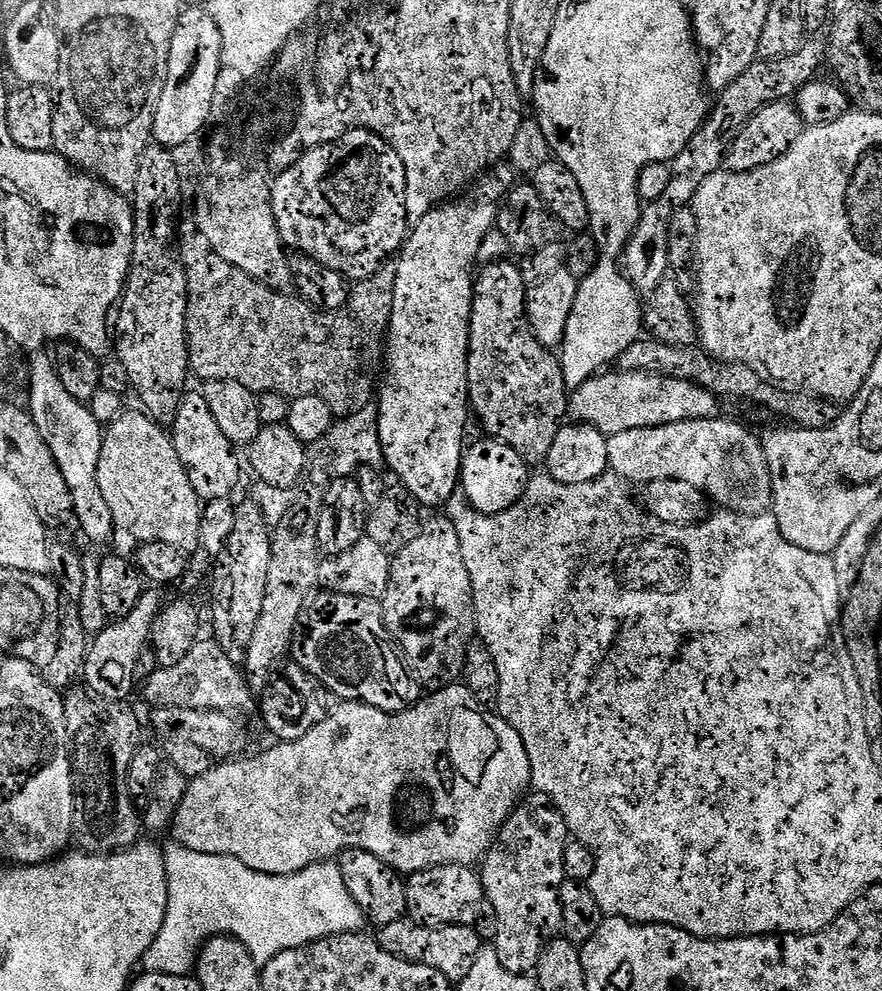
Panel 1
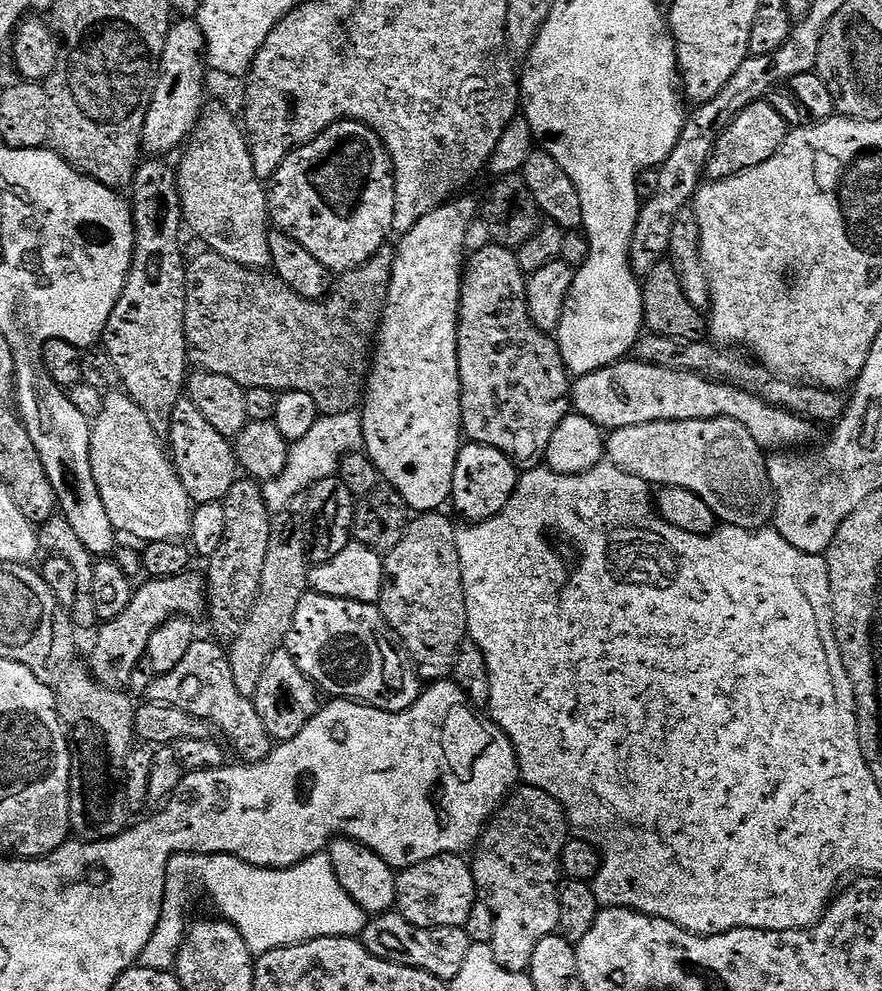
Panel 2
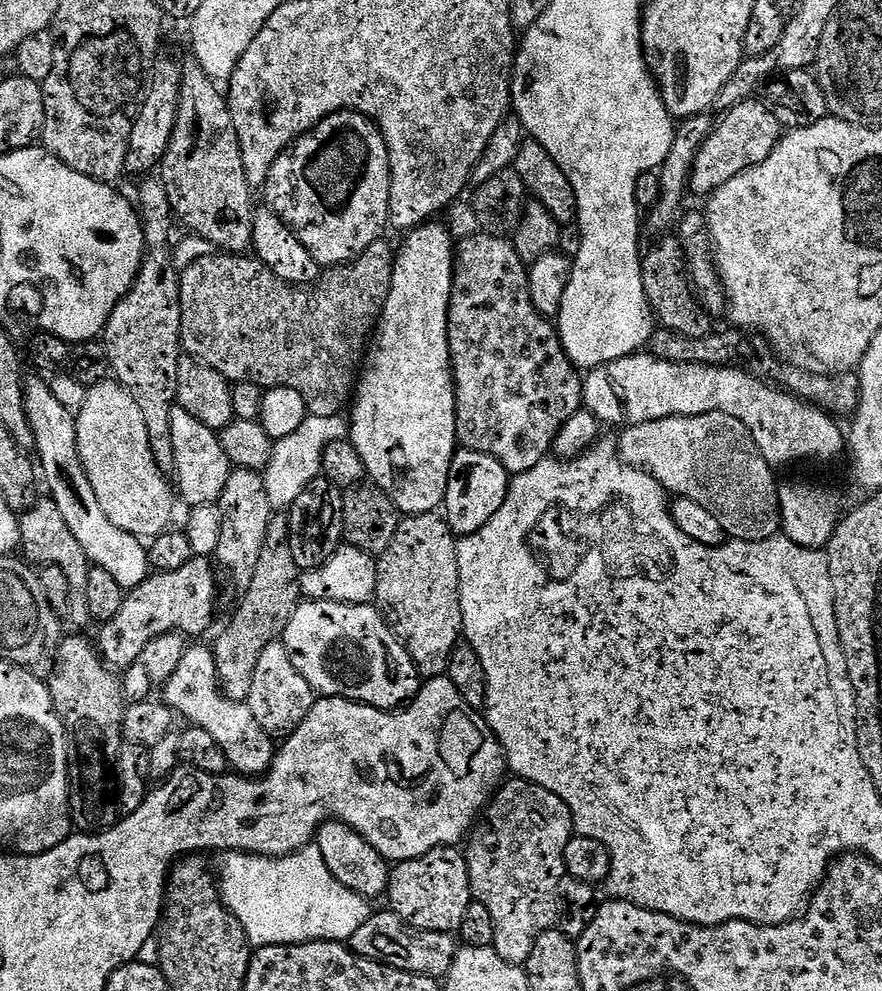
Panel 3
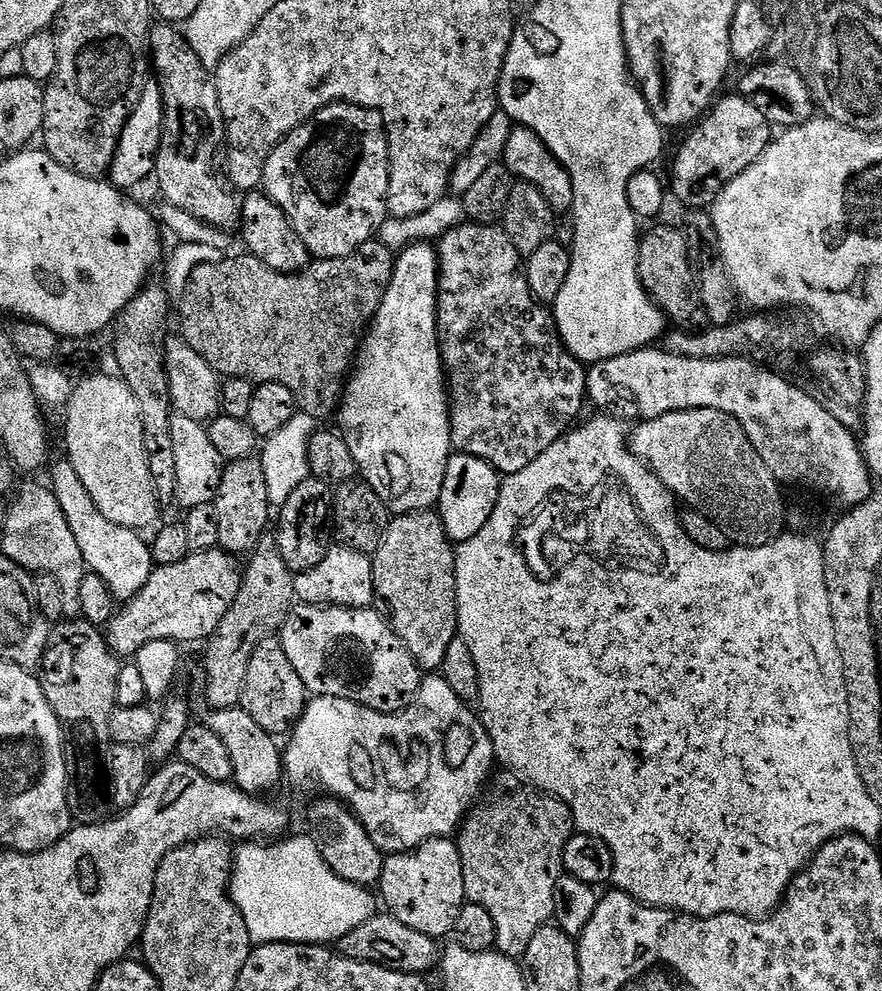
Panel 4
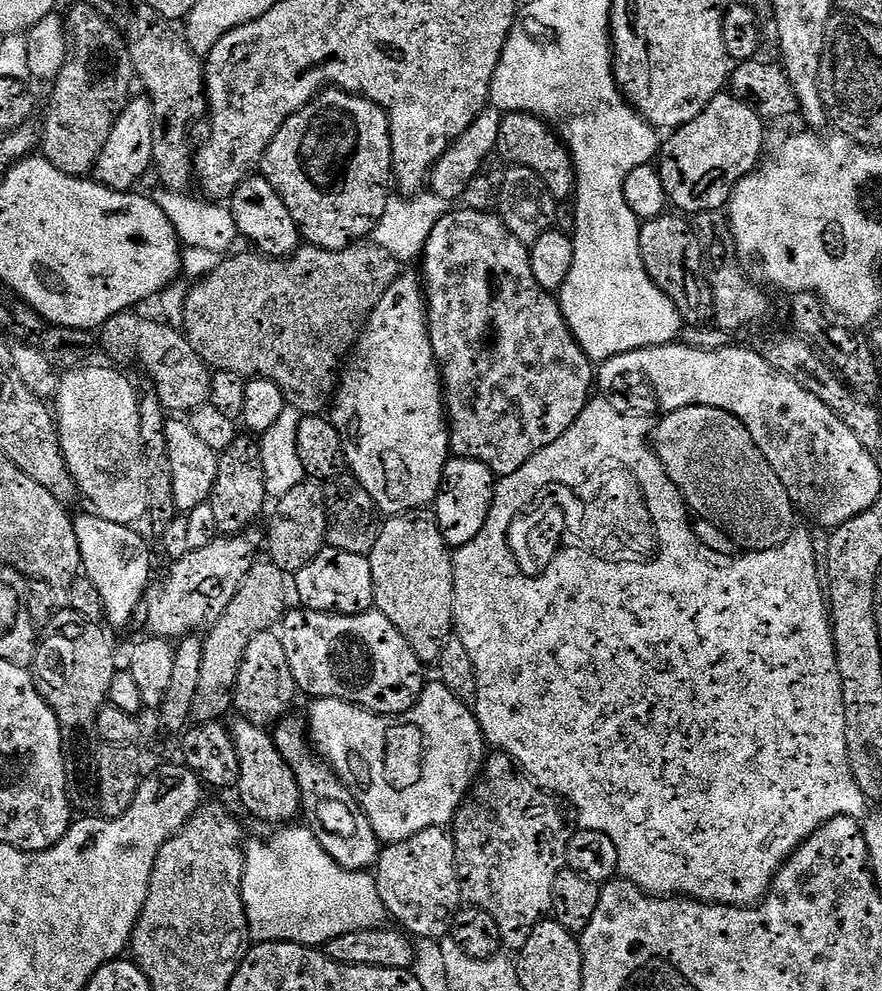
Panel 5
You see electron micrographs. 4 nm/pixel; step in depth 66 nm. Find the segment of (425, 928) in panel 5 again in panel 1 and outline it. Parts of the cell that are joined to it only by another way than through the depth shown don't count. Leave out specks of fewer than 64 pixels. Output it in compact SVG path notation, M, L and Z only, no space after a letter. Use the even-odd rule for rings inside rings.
M467 864L434 866L421 872L413 872L407 877L406 898L408 899L407 915L417 924L443 926L445 924L475 925L480 912L484 909L484 887L480 873L475 867Z

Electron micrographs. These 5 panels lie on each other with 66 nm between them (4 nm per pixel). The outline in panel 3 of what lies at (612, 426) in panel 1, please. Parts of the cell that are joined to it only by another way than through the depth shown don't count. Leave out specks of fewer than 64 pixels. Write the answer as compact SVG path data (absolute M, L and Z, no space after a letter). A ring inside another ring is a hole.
M637 354L600 362L589 376L582 380L583 407L597 417L601 425L606 426L613 420L614 423L624 425L645 424L671 416L697 416L707 412L721 412L730 414L730 418L738 418L746 430L750 430L750 438L758 446L762 458L771 464L773 469L781 470L787 464L828 464L845 455L846 432L835 424L833 419L824 409L808 404L799 396L780 386L773 386L761 377L745 372L742 368L715 368L701 364L675 364L662 362L651 354Z

